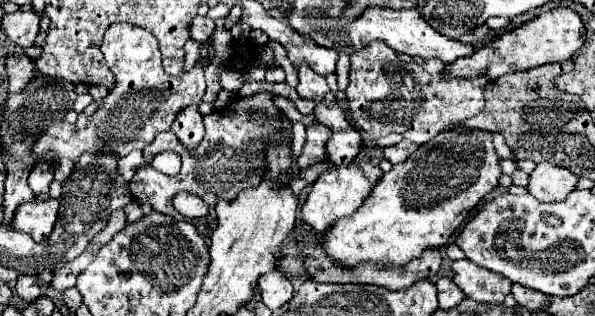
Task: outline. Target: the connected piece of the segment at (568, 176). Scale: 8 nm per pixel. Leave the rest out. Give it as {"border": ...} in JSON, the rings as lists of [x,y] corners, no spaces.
{"border":[[[538,163],[534,173],[530,175],[528,191],[538,201],[564,201],[578,185],[578,175],[570,169],[552,165],[552,163]]]}

